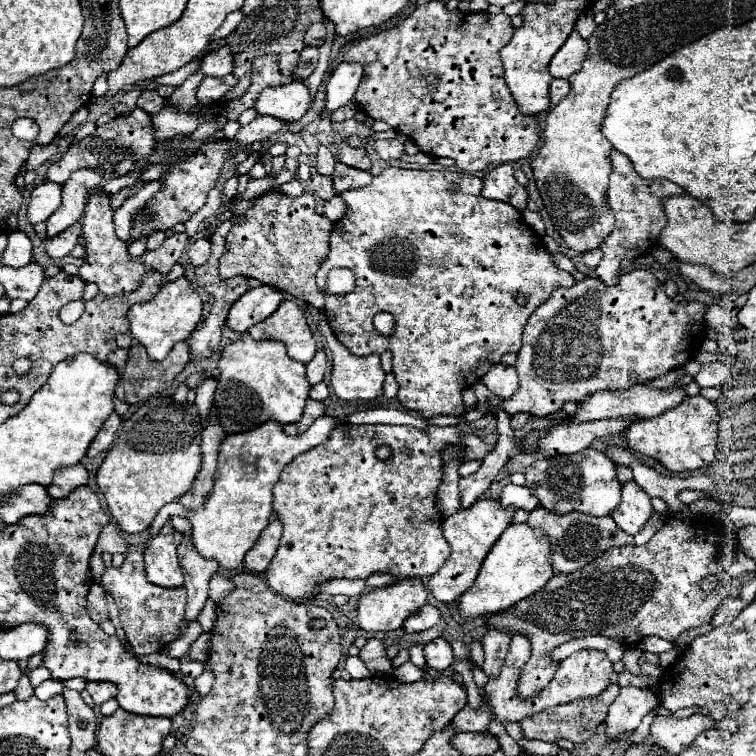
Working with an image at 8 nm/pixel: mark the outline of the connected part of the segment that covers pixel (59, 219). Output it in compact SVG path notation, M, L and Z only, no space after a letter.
M100 170L72 172L72 178L64 184L64 190L62 190L62 206L46 220L48 238L64 232L68 226L72 226L82 218L86 196L88 192L94 192L102 184L102 176L104 174Z

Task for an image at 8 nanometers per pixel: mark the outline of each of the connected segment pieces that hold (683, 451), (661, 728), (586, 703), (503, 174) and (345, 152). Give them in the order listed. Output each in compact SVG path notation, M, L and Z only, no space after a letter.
M686 396L680 406L650 418L650 420L636 420L630 424L626 438L632 450L652 456L654 460L662 462L664 468L672 472L696 470L708 466L714 460L716 452L716 422L718 412L716 406L702 398L702 396Z
M692 714L688 718L676 718L676 716L656 716L650 726L652 742L656 742L660 748L668 750L670 754L680 754L686 750L694 738L710 728L714 722L706 714Z
M610 684L604 692L600 692L594 698L580 698L580 700L574 700L570 704L548 708L548 710L544 710L540 714L524 718L524 722L520 722L520 726L522 726L522 730L524 730L524 734L528 738L536 738L536 740L544 740L544 742L556 742L560 738L566 738L566 740L570 740L574 744L582 744L584 740L588 740L606 722L608 706L616 700L618 694L620 694L620 686Z
M498 164L488 174L484 176L484 188L482 188L484 198L492 200L502 200L518 210L526 208L526 188L520 186L514 178L514 168L510 164Z
M342 142L338 146L338 162L352 166L352 168L360 168L360 170L370 171L371 160L364 148L350 148L346 142Z

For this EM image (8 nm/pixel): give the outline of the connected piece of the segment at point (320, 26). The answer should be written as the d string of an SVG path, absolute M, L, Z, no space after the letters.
M316 22L312 24L308 30L306 30L306 36L304 36L304 42L308 46L322 46L326 40L326 28L324 28L324 22Z

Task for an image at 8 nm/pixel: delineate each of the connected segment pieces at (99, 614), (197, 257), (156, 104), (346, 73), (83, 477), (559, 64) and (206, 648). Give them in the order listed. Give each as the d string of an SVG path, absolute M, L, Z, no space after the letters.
M92 584L90 592L86 596L86 610L90 614L90 618L94 622L100 622L104 618L108 618L106 612L106 600L104 600L104 590L100 588L100 584Z
M200 238L200 240L194 240L188 248L188 258L194 266L202 266L210 256L210 242L206 238Z
M142 90L140 98L138 98L138 108L146 110L148 114L156 114L160 112L164 106L164 100L160 98L160 94L156 90Z
M342 62L332 76L328 78L328 98L326 98L326 112L332 114L334 110L338 110L340 106L348 104L354 98L354 92L360 84L362 78L362 70L360 64L348 64Z
M76 464L70 468L60 468L54 474L54 482L48 486L48 492L52 498L64 498L68 496L72 490L76 490L78 486L86 486L88 484L88 470L84 468L84 464Z
M574 30L564 42L564 46L550 60L550 74L554 78L570 78L574 72L580 70L586 52L588 52L586 40Z
M204 632L198 636L198 640L190 646L190 660L196 660L196 662L206 662L208 660L208 652L210 652L210 642L212 642L212 636L210 632Z

